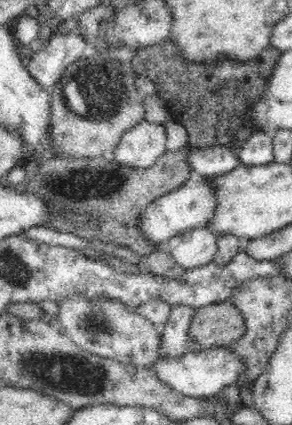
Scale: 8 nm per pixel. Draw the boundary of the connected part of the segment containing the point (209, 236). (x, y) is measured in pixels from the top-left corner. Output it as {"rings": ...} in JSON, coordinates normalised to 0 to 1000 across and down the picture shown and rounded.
{"rings":[[[668,534],[596,553],[562,579],[616,628],[647,635],[733,614],[747,562],[719,536]]]}

